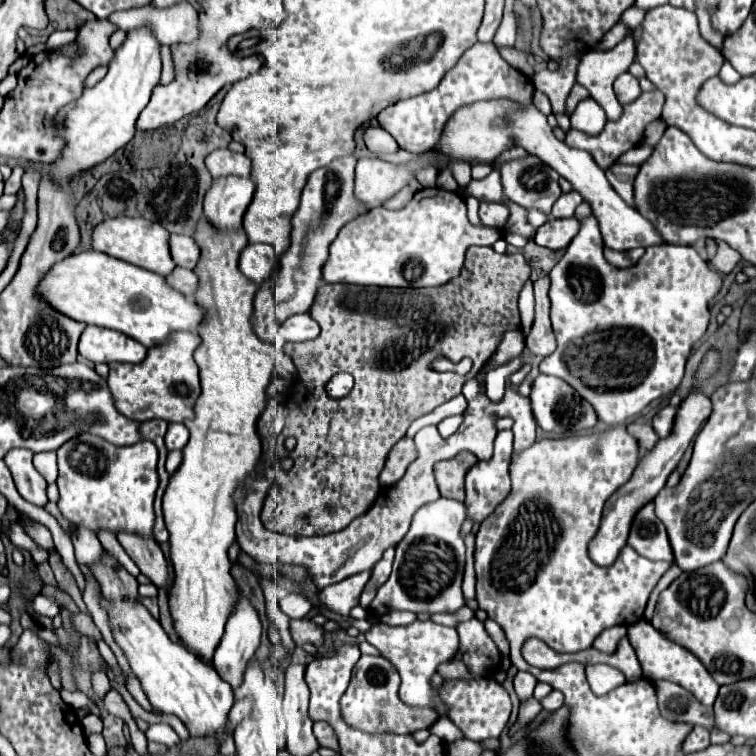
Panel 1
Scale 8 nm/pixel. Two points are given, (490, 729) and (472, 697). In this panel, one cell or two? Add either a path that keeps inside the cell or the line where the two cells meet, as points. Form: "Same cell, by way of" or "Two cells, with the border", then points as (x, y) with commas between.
Same cell, by way of (483, 717)

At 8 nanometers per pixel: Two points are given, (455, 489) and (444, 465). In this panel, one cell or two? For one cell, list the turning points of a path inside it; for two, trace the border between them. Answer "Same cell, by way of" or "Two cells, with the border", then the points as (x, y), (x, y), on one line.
Same cell, by way of (457, 478)

